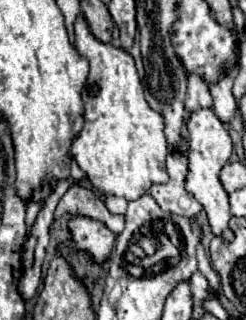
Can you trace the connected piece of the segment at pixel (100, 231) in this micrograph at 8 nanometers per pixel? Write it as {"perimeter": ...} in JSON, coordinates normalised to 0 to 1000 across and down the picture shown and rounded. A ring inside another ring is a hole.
{"perimeter":[[[293,669],[276,688],[276,725],[309,781],[350,788],[382,825],[423,825],[455,800],[472,731],[447,725],[423,694],[333,669]]]}

